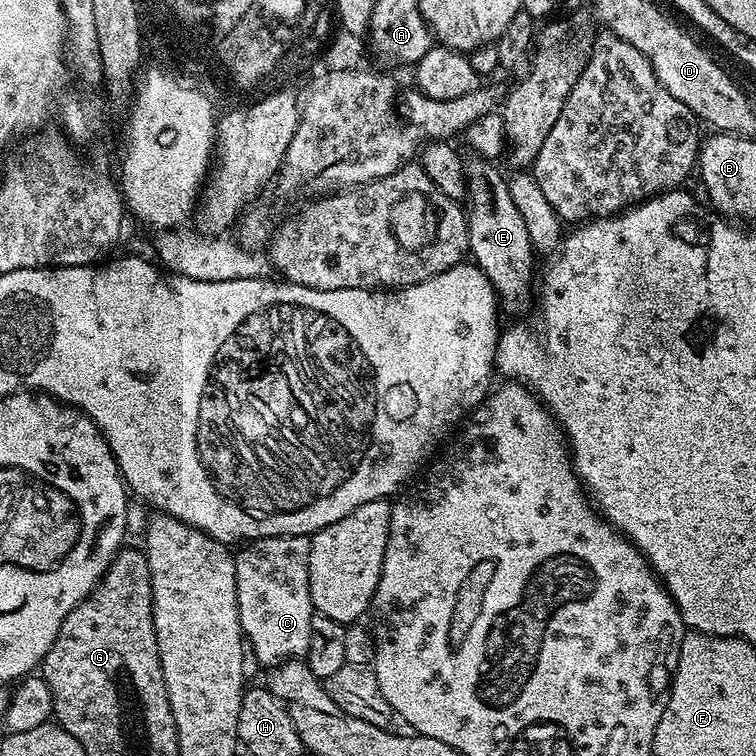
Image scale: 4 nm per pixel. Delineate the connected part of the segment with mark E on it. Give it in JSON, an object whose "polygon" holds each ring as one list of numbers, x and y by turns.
{"polygon":[[472,158,464,165,465,182,467,184,466,215,468,218,468,250,477,268,480,268,496,291,499,307,504,308,512,318,524,318,534,308,534,276,532,280,532,256,534,249,530,242,530,234,526,230,526,222,522,222,522,214,518,214,518,206,514,206,514,198,510,198,508,181,496,169,495,163,483,158]]}

